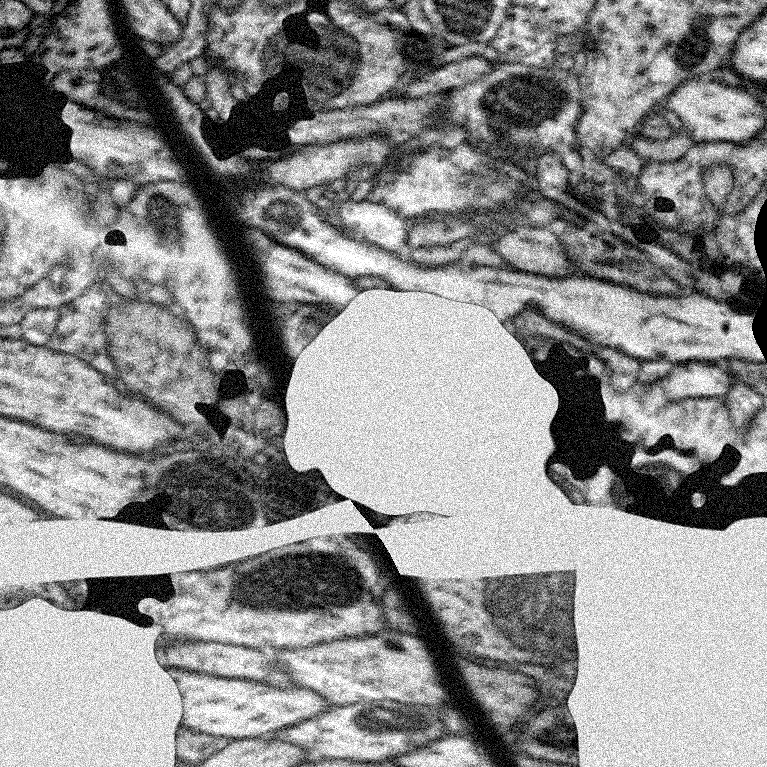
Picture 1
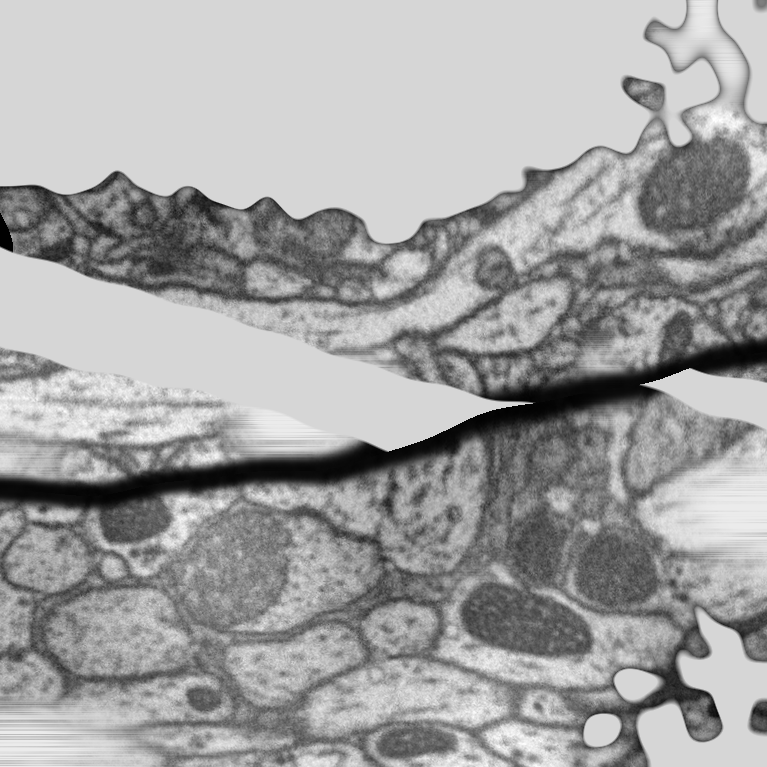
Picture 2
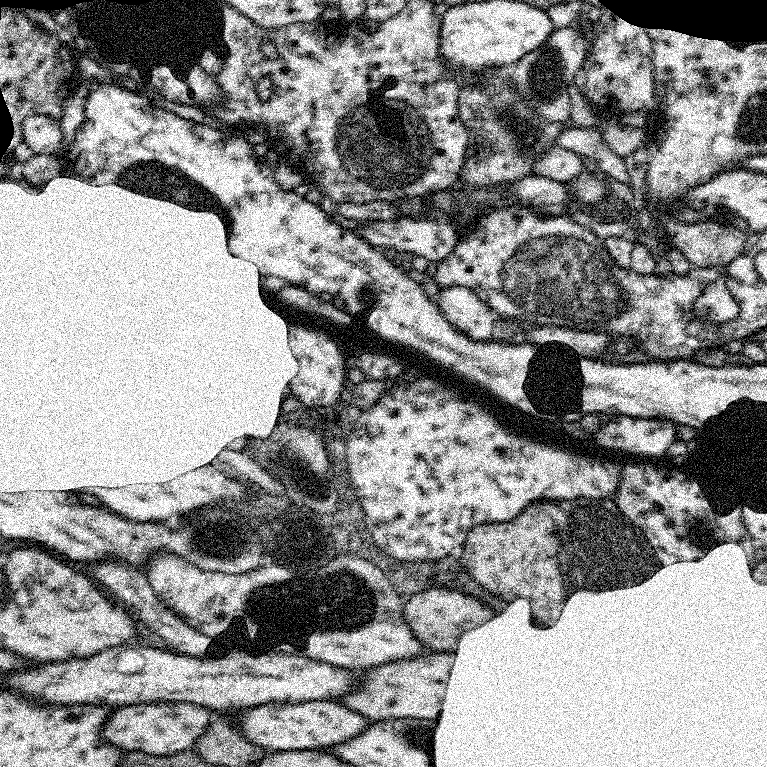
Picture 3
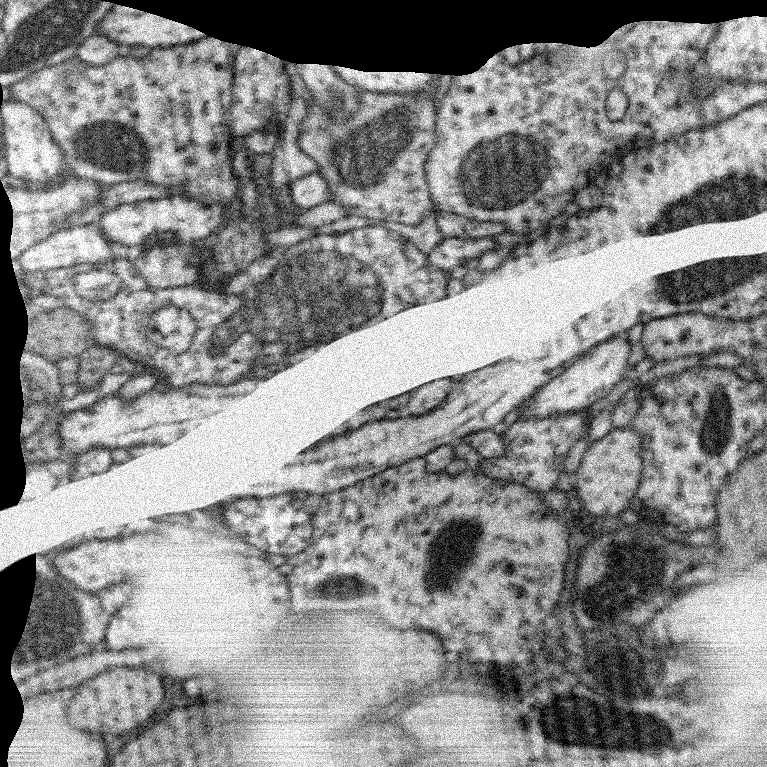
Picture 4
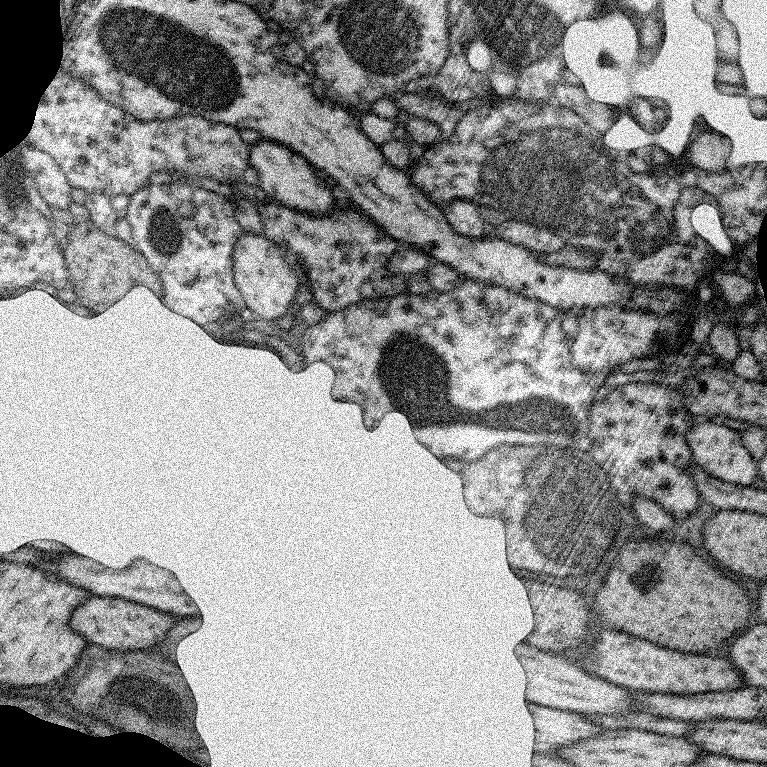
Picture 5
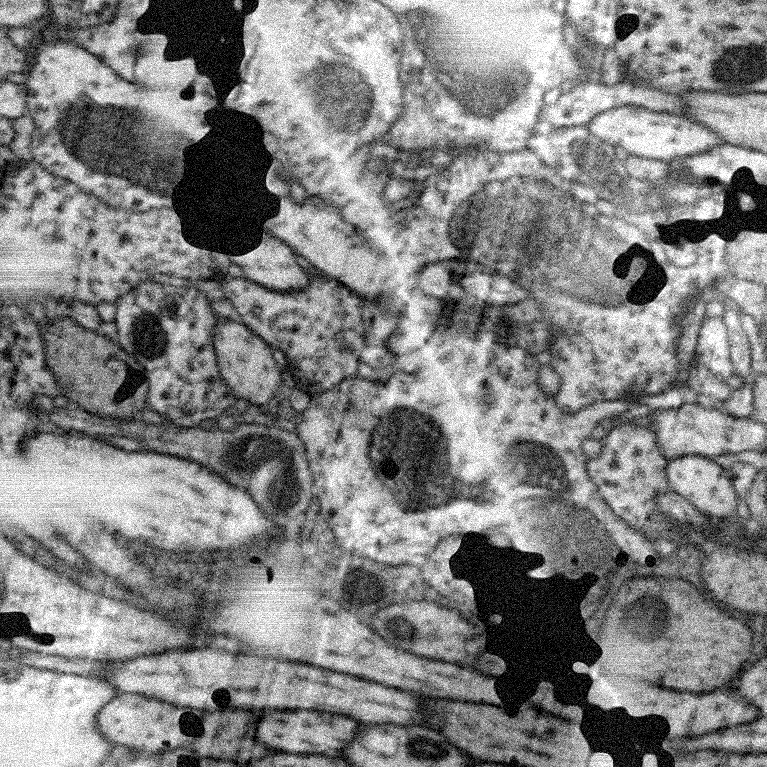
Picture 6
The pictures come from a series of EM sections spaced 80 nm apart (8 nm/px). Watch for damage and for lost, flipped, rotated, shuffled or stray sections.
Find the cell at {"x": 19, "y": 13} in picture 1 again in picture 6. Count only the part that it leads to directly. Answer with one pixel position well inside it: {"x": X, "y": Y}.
{"x": 9, "y": 101}

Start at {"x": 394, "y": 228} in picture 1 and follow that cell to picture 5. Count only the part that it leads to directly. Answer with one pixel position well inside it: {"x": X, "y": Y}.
{"x": 462, "y": 215}

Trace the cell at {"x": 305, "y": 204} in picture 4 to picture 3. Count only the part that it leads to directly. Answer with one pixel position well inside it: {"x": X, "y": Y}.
{"x": 560, "y": 164}

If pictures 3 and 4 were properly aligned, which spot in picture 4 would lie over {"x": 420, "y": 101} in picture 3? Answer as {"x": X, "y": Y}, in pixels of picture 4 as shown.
{"x": 468, "y": 133}

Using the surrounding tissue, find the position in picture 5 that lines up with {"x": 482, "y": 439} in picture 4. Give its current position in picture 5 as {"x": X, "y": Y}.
{"x": 398, "y": 257}

